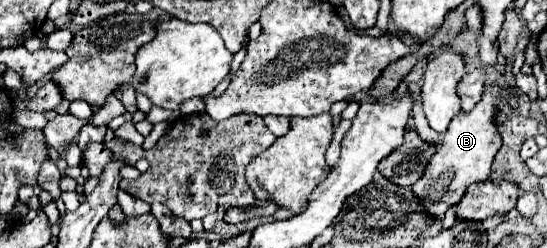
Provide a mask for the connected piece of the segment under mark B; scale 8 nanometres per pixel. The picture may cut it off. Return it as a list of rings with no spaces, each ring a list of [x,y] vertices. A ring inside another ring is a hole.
[[[486,86],[482,100],[476,104],[472,112],[460,112],[454,116],[450,122],[444,142],[436,148],[436,154],[430,158],[426,164],[424,174],[420,176],[418,182],[414,182],[410,188],[418,200],[422,200],[422,208],[430,212],[430,216],[440,218],[446,214],[446,210],[454,204],[458,204],[468,190],[470,184],[476,182],[486,182],[490,176],[490,166],[492,160],[502,146],[502,138],[498,132],[498,126],[494,122],[496,112],[498,112],[498,98],[500,98],[502,88],[500,86]]]

